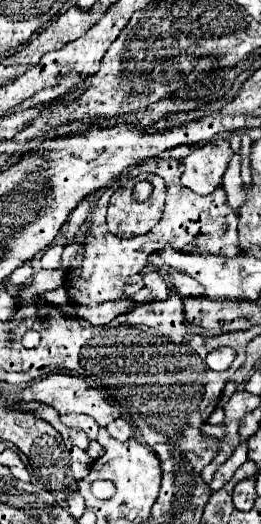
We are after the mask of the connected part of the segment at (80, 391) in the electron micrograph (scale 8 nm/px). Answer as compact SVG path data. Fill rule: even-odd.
M49 374L47 378L43 378L43 380L27 386L19 394L19 400L23 400L23 402L27 402L27 400L39 400L39 402L51 404L59 414L83 412L83 414L89 414L91 418L95 418L95 422L99 426L107 426L107 424L111 424L111 420L121 418L119 410L113 408L113 406L109 406L109 402L105 400L105 396L97 388L93 388L93 384L89 384L81 376L71 376L71 374Z

